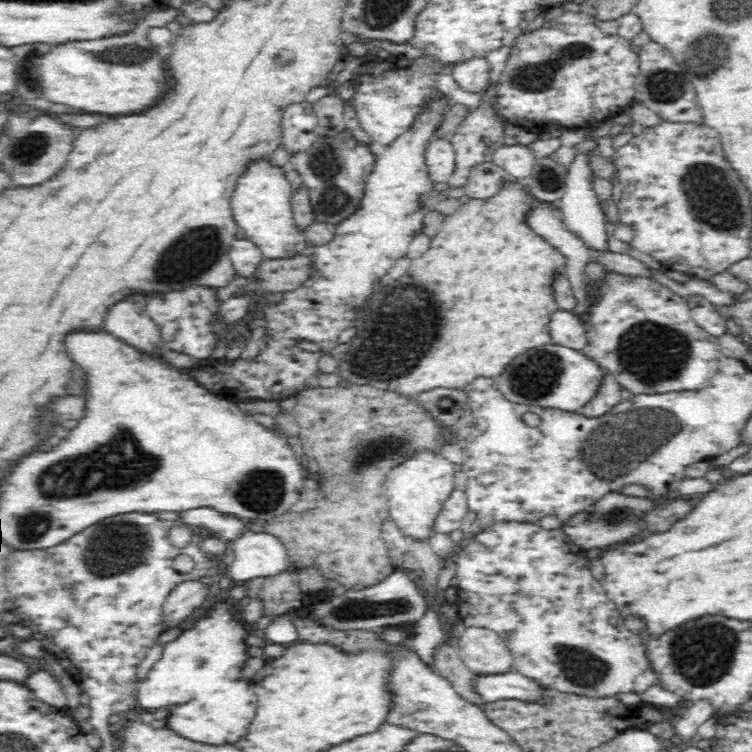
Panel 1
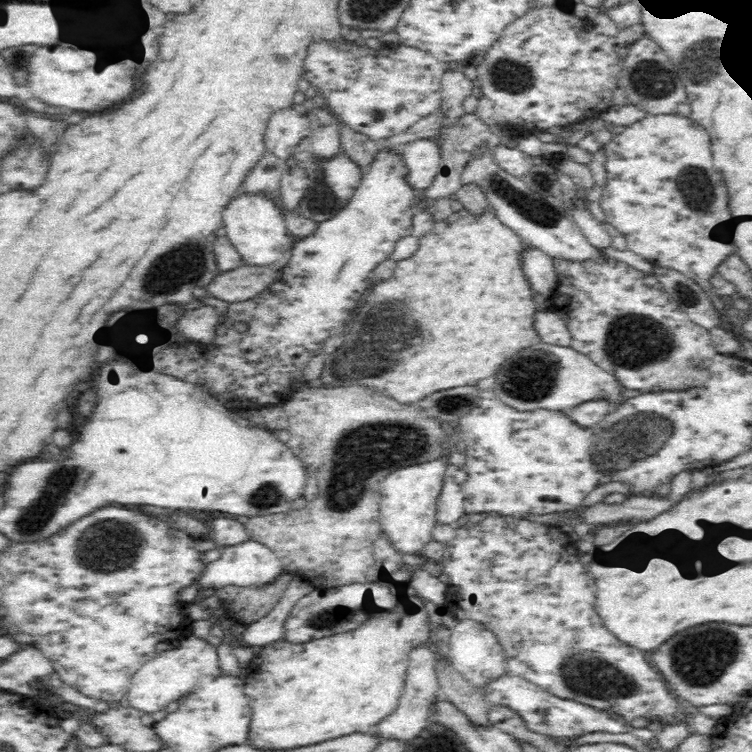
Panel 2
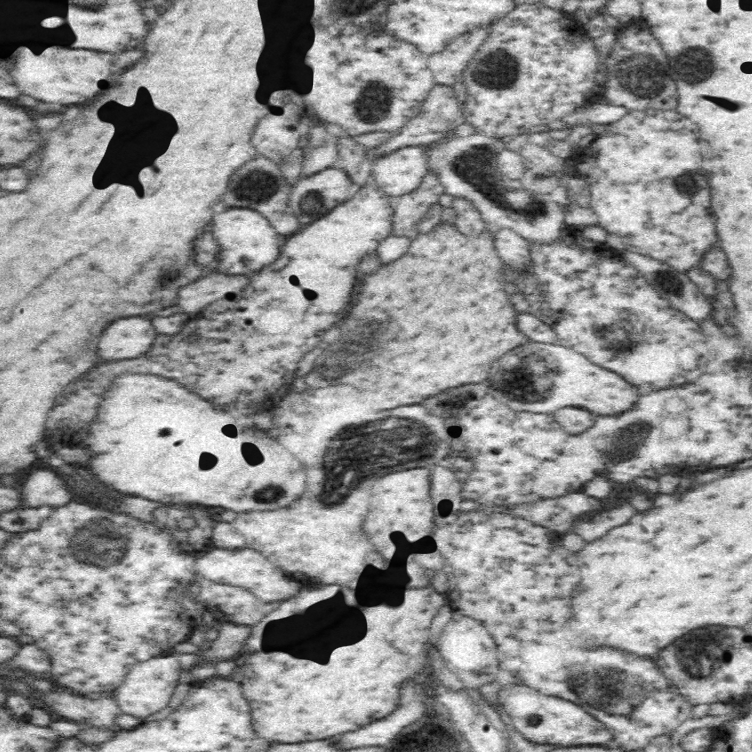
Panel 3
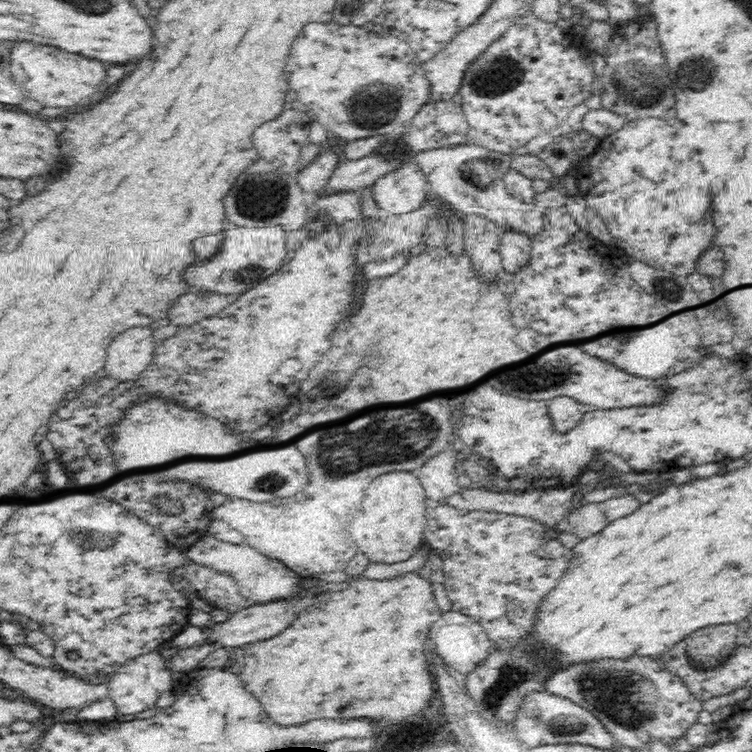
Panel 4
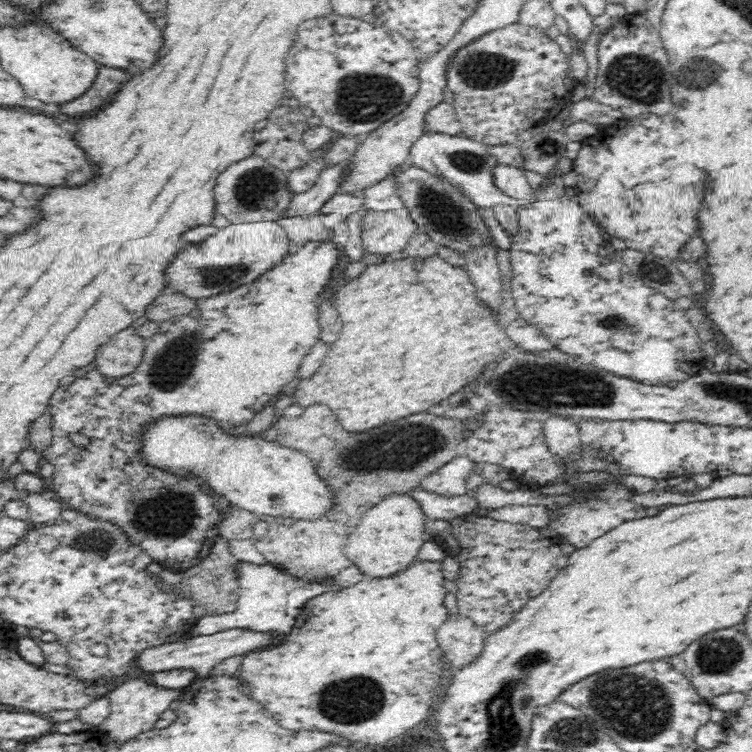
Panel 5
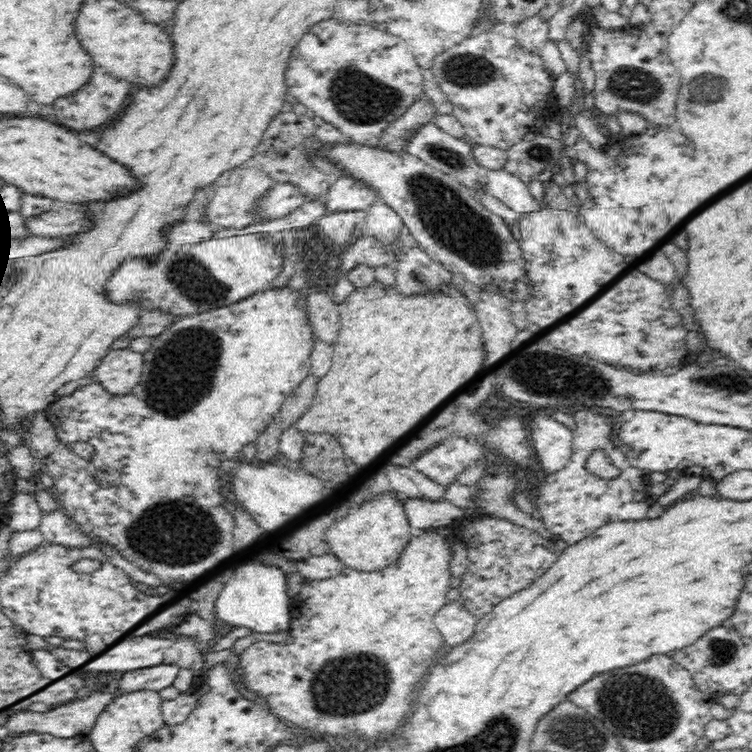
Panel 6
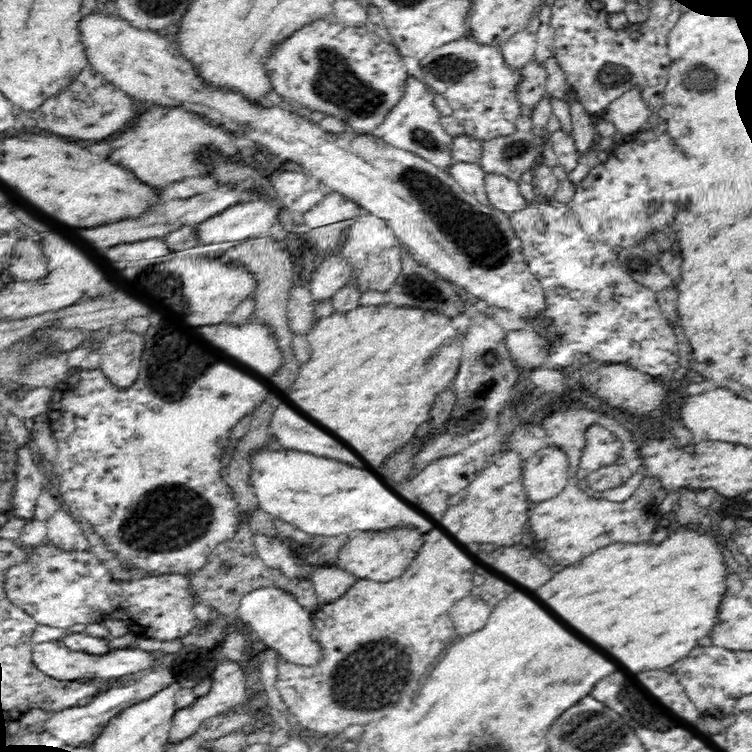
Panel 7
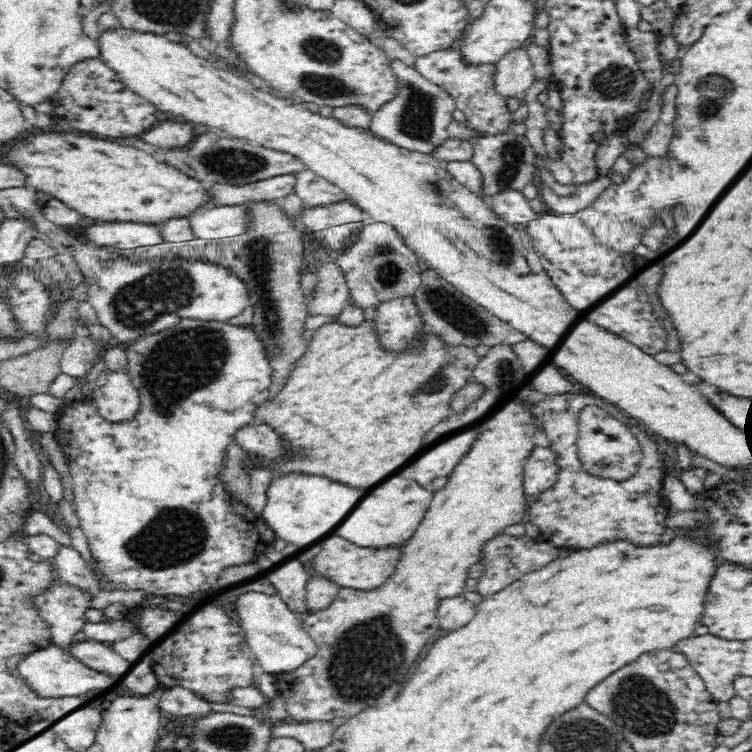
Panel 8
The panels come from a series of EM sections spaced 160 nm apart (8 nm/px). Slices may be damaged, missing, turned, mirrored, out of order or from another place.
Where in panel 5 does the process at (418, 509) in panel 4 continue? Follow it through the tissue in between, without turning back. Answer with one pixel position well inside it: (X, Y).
(386, 540)

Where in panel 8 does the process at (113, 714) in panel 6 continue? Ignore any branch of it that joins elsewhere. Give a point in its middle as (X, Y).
(125, 750)

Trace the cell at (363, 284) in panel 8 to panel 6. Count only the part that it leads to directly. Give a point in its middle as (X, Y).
(383, 222)

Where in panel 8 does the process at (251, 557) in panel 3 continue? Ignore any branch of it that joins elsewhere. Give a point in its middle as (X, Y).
(273, 633)

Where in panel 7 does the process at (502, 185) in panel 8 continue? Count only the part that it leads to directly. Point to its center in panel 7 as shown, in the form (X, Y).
(512, 156)

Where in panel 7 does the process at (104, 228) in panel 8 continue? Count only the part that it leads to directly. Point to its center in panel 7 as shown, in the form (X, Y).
(136, 253)

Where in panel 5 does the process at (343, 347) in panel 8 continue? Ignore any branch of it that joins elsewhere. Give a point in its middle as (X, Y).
(414, 333)

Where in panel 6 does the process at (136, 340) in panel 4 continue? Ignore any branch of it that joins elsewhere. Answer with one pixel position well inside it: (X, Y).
(121, 371)

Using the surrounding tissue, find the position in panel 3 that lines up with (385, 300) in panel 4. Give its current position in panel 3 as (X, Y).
(381, 287)

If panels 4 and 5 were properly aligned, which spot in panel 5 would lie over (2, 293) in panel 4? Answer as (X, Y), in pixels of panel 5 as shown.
(0, 286)

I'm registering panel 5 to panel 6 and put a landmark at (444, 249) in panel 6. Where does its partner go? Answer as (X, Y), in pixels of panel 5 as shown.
(439, 241)

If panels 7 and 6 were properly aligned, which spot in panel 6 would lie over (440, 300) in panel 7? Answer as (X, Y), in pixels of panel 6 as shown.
(451, 304)

